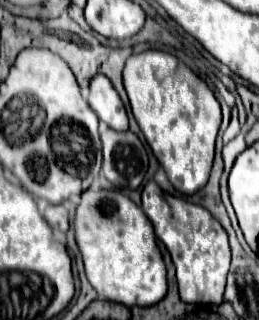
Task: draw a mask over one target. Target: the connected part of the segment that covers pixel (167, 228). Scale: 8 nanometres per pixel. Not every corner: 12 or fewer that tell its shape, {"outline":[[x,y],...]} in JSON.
{"outline":[[150,180],[142,210],[176,266],[180,298],[222,304],[228,234]]}

